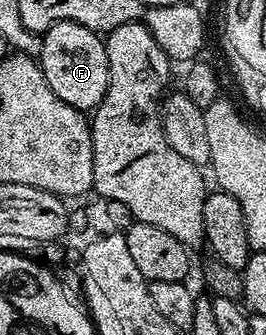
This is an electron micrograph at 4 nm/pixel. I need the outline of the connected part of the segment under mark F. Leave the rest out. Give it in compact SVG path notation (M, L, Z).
M56 20L47 32L41 33L41 37L40 63L48 86L52 86L55 94L64 98L68 106L80 109L83 114L97 108L108 90L110 77L105 39L88 26L80 26L71 20Z

